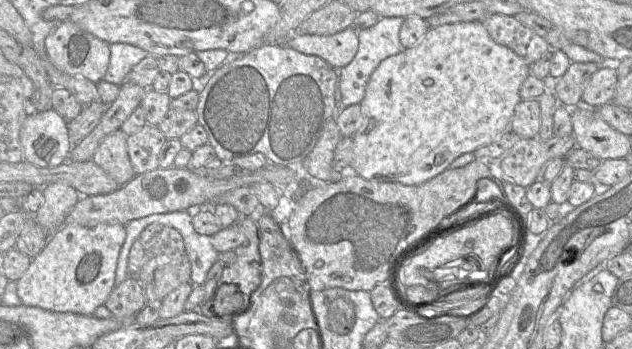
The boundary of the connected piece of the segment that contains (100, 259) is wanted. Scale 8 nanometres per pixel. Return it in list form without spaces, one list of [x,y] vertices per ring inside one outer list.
[[[99,223],[91,226],[70,224],[63,225],[55,231],[41,252],[31,259],[25,273],[16,281],[17,295],[21,304],[46,311],[93,316],[95,309],[105,303],[115,288],[118,255],[126,237],[124,226],[119,223]]]

